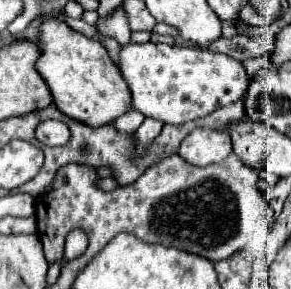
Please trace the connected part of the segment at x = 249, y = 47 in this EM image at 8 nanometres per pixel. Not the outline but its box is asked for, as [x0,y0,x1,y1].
[207,36,275,60]

